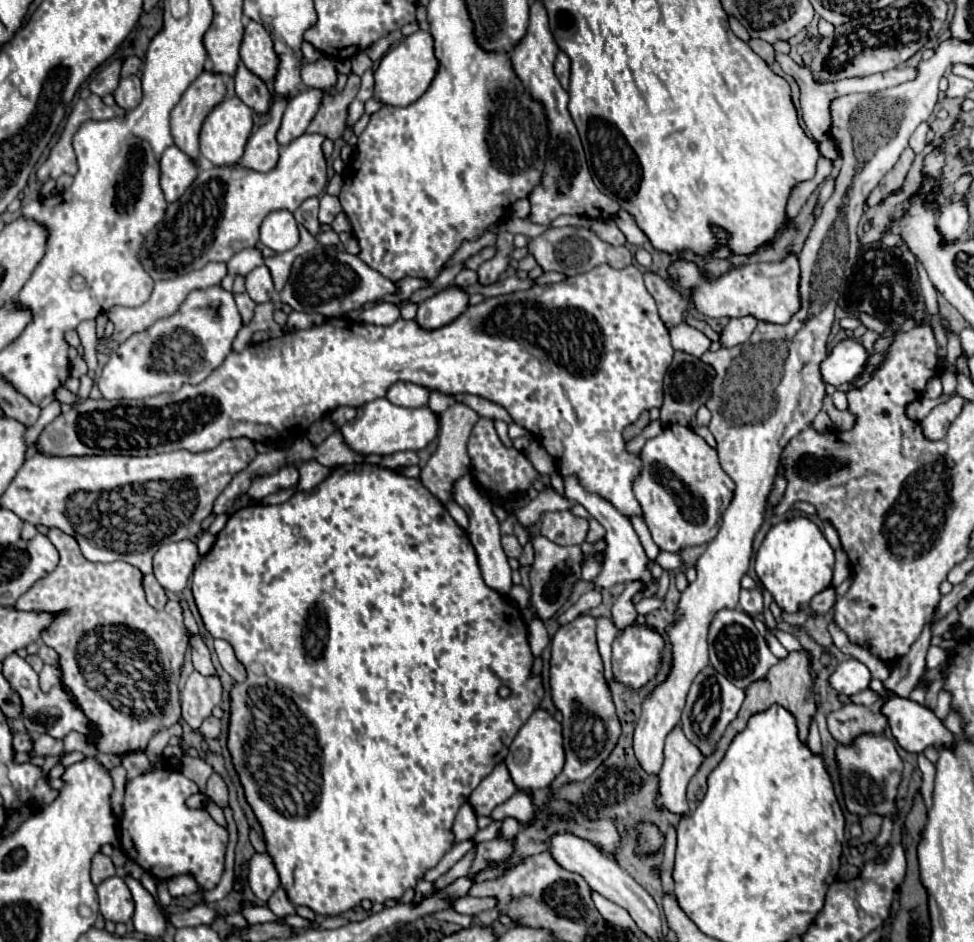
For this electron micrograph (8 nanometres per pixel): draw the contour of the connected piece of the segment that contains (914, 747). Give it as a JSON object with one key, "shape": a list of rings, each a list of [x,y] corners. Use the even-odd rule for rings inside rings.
{"shape":[[[871,680],[869,688],[871,688],[873,692],[877,692],[881,698],[885,698],[885,702],[883,702],[883,706],[881,706],[881,714],[887,716],[887,722],[889,722],[889,726],[891,726],[891,732],[893,732],[897,744],[899,744],[903,750],[907,750],[907,752],[917,752],[917,754],[919,754],[919,752],[923,752],[923,750],[925,750],[927,746],[931,746],[931,744],[935,744],[937,748],[941,748],[941,746],[953,746],[953,742],[955,742],[953,734],[943,726],[943,722],[941,722],[929,708],[925,708],[925,706],[921,706],[921,704],[909,700],[909,698],[897,696],[895,692],[887,690],[881,680]]]}

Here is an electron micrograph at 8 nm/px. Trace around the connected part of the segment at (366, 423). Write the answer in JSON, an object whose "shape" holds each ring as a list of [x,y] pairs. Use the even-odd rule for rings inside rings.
{"shape":[[[377,398],[357,408],[355,420],[339,428],[343,440],[357,454],[395,454],[401,450],[421,450],[425,448],[439,432],[439,418],[427,408],[403,408],[391,404],[387,398]]]}

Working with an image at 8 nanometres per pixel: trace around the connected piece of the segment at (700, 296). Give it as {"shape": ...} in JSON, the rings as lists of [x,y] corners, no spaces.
{"shape":[[[787,254],[779,262],[743,264],[717,278],[705,274],[695,262],[677,258],[669,268],[669,282],[687,298],[695,310],[709,318],[737,318],[753,314],[757,320],[785,324],[799,310],[799,264],[795,254]]]}

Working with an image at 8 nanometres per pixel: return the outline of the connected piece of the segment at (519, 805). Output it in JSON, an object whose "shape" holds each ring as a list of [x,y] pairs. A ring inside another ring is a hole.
{"shape":[[[519,790],[507,802],[503,802],[491,812],[491,820],[503,820],[507,816],[513,816],[519,820],[521,826],[529,826],[533,822],[533,814],[535,814],[533,800],[525,792]]]}

